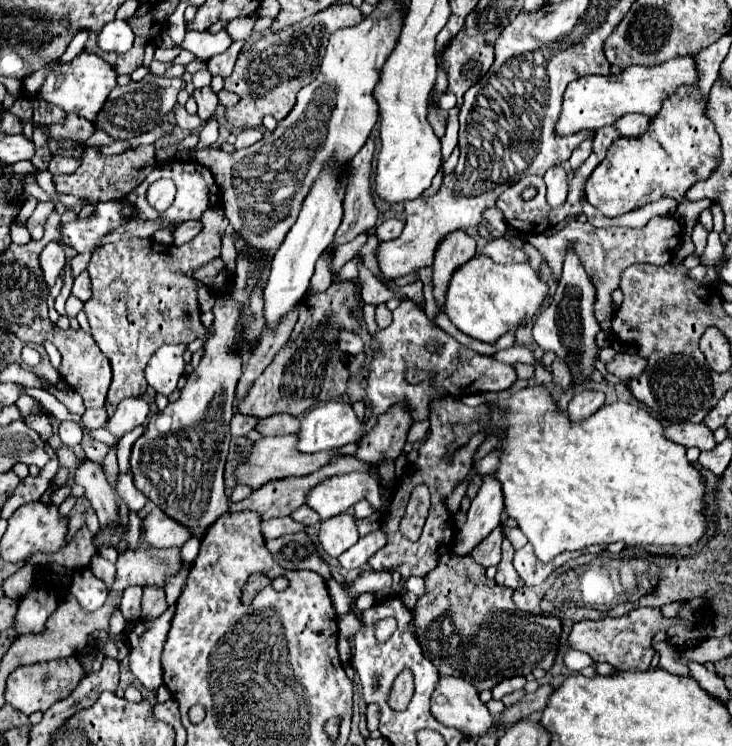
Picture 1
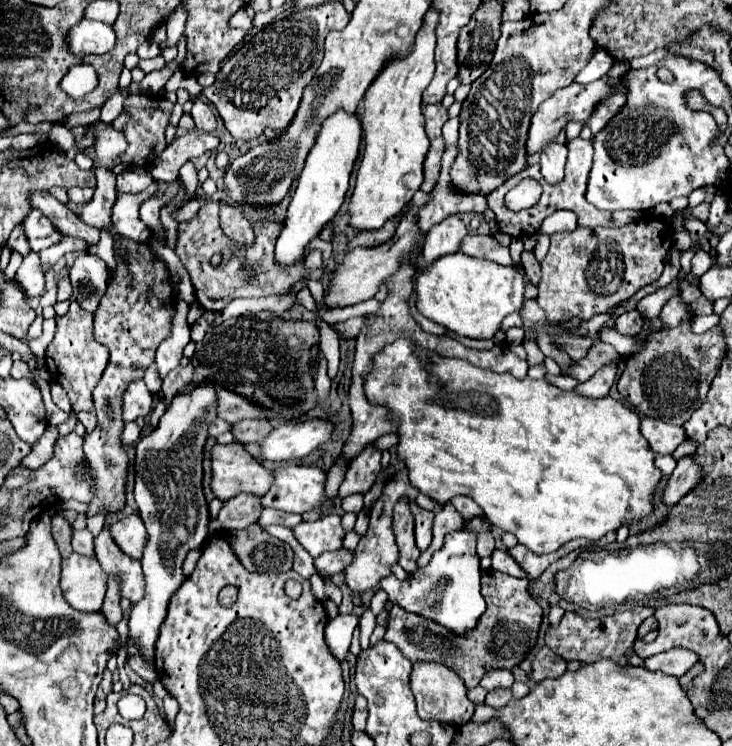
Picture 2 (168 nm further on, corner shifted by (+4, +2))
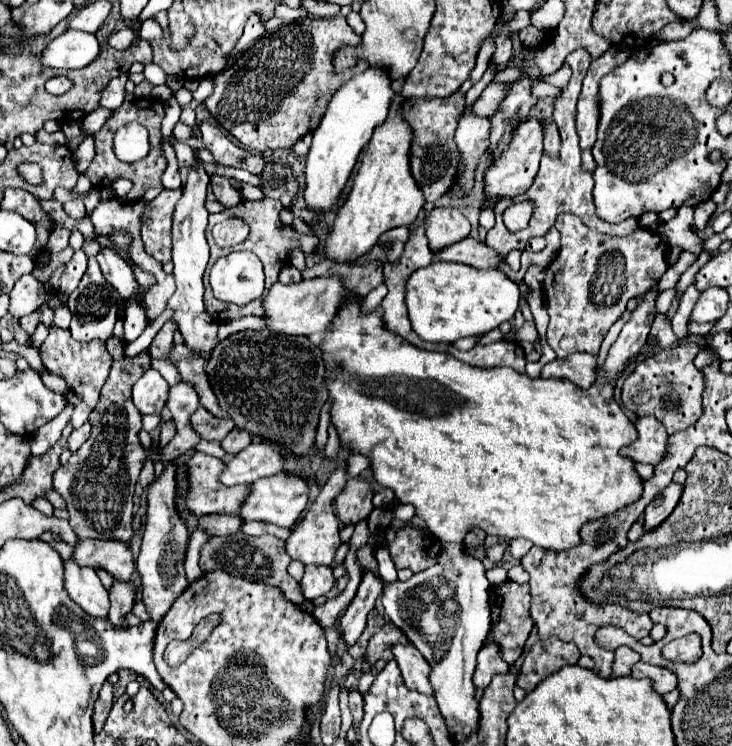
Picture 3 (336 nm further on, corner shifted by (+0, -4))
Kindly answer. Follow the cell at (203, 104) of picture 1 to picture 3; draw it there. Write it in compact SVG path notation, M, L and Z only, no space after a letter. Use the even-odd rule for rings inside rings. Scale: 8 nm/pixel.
M208 120L200 122L198 128L202 134L204 146L212 152L216 162L226 164L226 166L234 166L234 168L244 168L248 172L262 172L264 160L260 154L252 154L252 152L232 144L232 140L218 126L214 126Z

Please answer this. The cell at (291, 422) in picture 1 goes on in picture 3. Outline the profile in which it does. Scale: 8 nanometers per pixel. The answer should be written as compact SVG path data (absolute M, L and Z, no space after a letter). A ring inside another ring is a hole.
M230 430L228 436L222 440L222 448L228 452L228 454L238 454L240 450L244 450L248 444L252 442L252 434L250 432L244 432L244 430Z

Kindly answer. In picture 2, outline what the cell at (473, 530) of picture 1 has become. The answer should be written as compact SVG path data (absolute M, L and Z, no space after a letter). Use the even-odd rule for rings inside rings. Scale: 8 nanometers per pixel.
M476 518L476 522L466 522L466 528L468 530L462 532L448 532L444 536L444 546L432 554L432 560L426 568L420 568L402 582L394 574L380 582L380 588L388 594L392 604L406 612L438 622L456 636L466 636L472 632L486 610L486 602L480 594L480 558L476 554L476 534L480 530L488 532L490 526L484 522L484 518Z

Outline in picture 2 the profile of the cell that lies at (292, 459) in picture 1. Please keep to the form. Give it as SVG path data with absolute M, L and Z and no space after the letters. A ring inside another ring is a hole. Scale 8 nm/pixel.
M240 444L214 446L212 452L212 480L210 488L218 500L230 500L244 492L252 496L264 494L272 474L260 464L252 462L252 456Z

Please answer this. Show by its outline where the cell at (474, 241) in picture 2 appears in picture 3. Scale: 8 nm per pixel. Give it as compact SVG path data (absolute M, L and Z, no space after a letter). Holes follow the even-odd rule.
M464 238L456 244L446 246L436 254L436 260L448 260L448 262L460 262L474 268L498 268L504 264L502 256L496 256L492 248L488 248L484 242L474 238Z

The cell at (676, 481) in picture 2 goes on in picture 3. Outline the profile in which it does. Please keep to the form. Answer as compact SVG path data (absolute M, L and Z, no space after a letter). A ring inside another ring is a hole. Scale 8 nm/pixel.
M672 482L662 494L658 494L658 496L654 498L652 504L648 504L648 508L646 508L646 512L644 512L646 530L652 530L652 528L660 526L660 524L672 514L672 510L676 508L676 504L678 504L678 500L680 500L682 488L684 488L682 484Z

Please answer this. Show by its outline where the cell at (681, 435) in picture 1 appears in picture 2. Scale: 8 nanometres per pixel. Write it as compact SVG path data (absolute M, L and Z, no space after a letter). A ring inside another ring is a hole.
M642 418L640 432L648 440L648 446L654 454L672 454L684 442L682 426L666 424L656 418Z

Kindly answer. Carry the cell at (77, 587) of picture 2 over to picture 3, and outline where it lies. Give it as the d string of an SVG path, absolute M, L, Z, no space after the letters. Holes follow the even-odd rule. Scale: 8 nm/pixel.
M76 560L64 562L64 590L90 616L108 616L108 590L94 568L80 568Z

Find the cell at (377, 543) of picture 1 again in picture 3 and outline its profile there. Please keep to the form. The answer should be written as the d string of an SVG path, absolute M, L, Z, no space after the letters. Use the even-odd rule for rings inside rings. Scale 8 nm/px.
M306 566L304 578L300 580L302 592L308 600L314 600L322 594L328 594L334 586L334 570L330 566Z

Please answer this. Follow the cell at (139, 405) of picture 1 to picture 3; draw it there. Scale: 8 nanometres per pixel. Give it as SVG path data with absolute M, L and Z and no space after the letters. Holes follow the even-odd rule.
M148 370L138 384L132 388L132 398L134 398L134 406L142 412L142 414L156 414L162 412L166 400L168 400L168 382L160 376L160 372L156 370Z

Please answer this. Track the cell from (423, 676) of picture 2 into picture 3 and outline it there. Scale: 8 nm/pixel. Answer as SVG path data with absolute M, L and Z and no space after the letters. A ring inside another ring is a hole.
M402 644L394 646L392 652L402 670L404 684L410 690L416 690L416 692L422 692L422 694L434 698L432 684L428 680L430 668L428 668L428 662L424 660L424 656L420 656L420 652L414 646L402 646Z

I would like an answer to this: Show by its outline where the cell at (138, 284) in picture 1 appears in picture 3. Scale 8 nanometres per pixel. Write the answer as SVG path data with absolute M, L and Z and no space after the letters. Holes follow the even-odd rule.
M110 336L106 348L114 358L110 376L102 386L100 400L90 414L92 434L76 450L68 464L58 468L54 474L54 490L66 500L70 512L70 526L84 538L102 540L130 540L132 536L132 498L134 486L144 462L144 448L138 440L142 428L142 414L132 404L132 386L150 368L150 354L140 352L134 358L124 354L126 340Z

